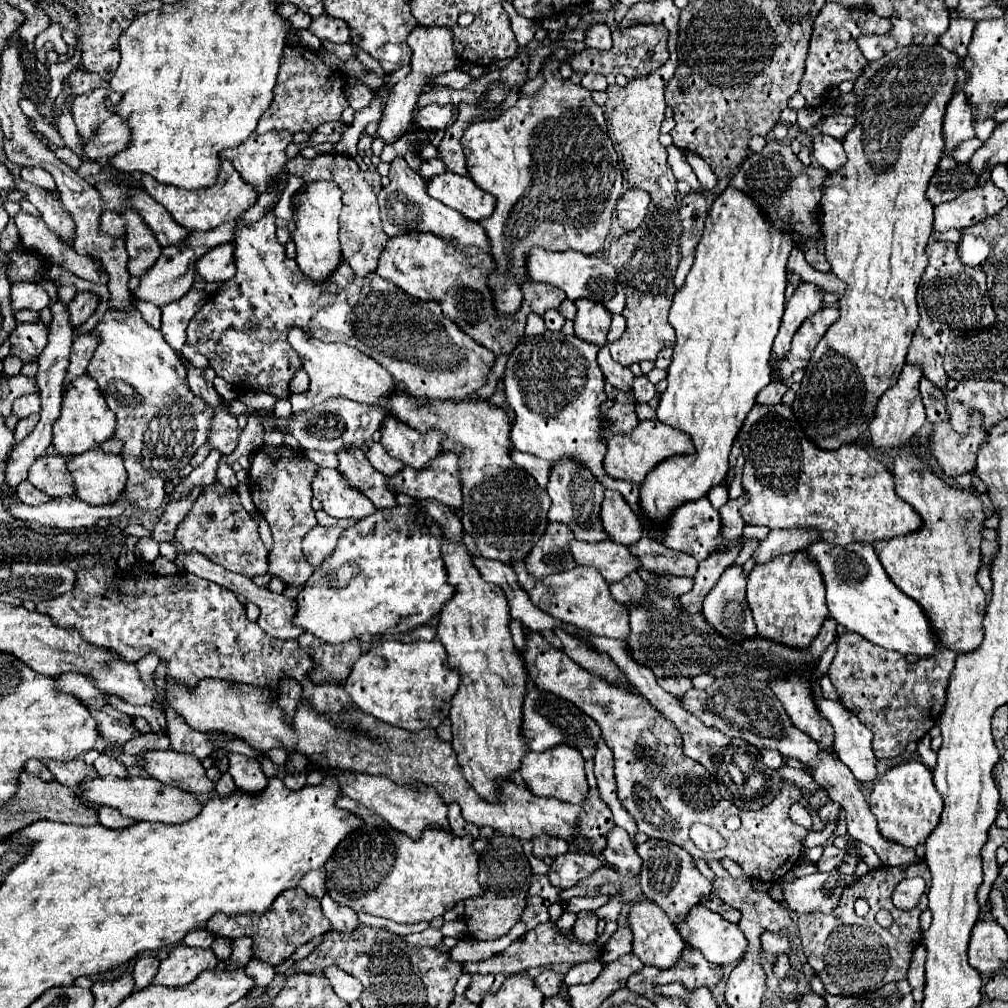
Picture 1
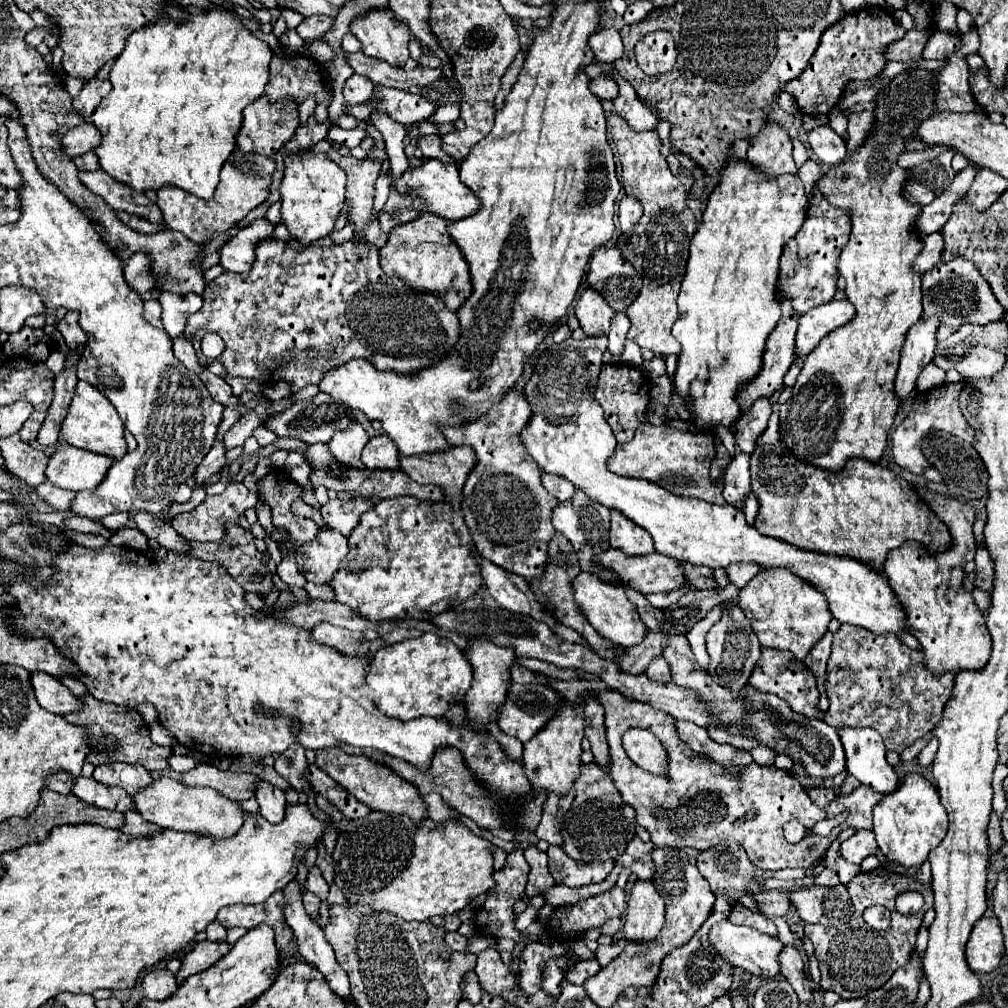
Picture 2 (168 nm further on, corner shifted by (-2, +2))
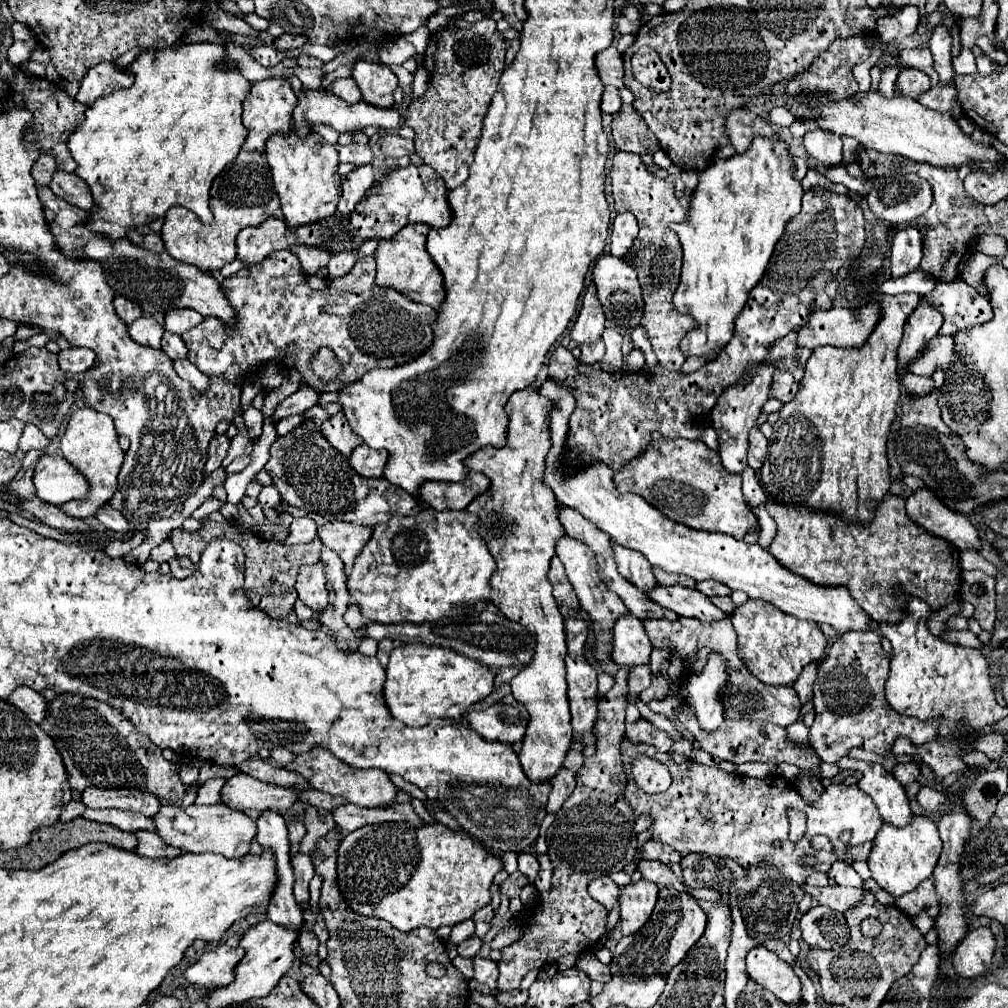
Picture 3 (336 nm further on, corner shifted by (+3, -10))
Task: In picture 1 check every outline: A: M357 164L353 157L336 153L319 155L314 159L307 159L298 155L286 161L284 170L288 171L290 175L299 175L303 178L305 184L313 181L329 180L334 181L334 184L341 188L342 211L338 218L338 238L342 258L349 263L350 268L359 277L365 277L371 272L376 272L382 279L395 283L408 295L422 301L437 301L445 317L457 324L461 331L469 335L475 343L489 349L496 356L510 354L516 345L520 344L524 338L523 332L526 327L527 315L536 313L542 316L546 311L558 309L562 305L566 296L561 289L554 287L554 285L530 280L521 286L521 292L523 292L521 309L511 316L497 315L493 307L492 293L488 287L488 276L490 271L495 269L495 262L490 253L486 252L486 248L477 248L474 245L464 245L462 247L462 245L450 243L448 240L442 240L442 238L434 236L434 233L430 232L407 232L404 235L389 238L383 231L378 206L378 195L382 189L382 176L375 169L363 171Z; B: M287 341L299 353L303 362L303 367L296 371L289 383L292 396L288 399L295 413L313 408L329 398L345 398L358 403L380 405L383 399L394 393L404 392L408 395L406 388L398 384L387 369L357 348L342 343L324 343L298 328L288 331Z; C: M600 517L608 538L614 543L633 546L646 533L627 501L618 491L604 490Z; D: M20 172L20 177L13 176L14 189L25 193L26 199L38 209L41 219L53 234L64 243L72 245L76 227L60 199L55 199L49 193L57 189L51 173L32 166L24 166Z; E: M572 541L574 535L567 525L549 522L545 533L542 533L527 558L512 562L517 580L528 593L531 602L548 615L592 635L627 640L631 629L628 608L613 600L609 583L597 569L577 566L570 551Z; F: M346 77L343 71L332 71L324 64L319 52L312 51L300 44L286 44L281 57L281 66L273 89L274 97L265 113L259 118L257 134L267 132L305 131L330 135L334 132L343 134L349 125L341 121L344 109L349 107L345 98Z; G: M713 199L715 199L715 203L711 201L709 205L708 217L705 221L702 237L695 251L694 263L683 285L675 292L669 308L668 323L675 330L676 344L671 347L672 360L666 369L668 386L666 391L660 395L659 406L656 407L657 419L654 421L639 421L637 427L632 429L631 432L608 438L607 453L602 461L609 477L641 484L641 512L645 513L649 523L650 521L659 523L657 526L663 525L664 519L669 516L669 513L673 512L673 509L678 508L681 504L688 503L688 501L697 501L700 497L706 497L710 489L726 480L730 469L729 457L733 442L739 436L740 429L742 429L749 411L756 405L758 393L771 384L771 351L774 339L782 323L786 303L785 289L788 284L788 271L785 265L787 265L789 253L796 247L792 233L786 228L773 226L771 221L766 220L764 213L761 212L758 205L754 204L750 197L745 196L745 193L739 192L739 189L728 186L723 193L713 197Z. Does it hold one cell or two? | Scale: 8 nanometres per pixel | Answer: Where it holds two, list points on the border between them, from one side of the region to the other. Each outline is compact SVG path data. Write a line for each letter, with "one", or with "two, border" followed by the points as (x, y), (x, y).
A: two, border (389, 238), (378, 257), (376, 271)
B: two, border (303, 367), (308, 376), (308, 385), (305, 390), (292, 395)
C: one
D: two, border (20, 177), (40, 186), (48, 192)
E: two, border (524, 560), (525, 569), (538, 579), (576, 566)
F: two, border (340, 120), (322, 122), (314, 131)
G: two, border (656, 420), (683, 430), (690, 437), (695, 451), (676, 454), (662, 460), (641, 483)

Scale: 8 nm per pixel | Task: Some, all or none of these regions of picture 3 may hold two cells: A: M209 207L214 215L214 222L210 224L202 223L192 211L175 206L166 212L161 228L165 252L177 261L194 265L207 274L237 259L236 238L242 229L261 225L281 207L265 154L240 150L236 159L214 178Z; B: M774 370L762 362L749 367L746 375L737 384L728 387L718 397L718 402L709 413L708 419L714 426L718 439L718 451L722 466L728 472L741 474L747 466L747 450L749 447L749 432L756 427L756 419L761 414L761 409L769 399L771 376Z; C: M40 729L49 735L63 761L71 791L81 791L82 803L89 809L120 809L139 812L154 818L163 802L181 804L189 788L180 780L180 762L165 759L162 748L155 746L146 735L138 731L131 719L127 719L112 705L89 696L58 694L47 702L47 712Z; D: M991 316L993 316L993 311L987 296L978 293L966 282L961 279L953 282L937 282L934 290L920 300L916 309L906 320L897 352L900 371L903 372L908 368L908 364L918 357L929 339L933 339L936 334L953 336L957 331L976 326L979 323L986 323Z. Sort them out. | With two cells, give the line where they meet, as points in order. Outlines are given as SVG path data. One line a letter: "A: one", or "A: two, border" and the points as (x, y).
A: one
B: one
C: two, border (81, 791), (90, 786), (132, 787), (147, 790), (162, 802)
D: two, border (922, 299), (932, 304), (943, 317), (942, 324), (937, 330), (938, 333)

